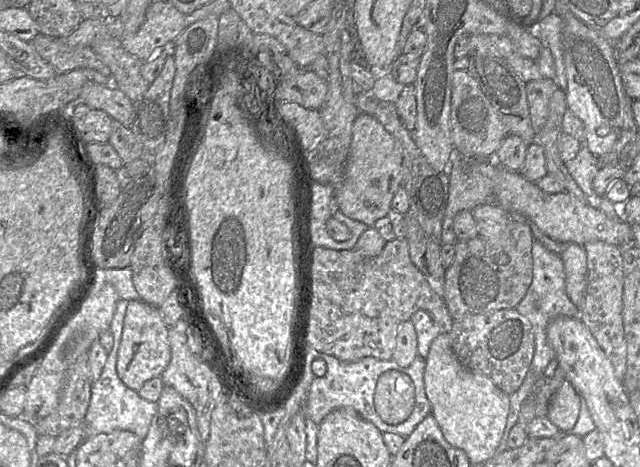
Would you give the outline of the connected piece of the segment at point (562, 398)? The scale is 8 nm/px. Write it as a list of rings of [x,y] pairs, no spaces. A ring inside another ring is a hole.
[[[565,380],[550,399],[547,418],[562,432],[569,433],[580,412],[580,395]]]

